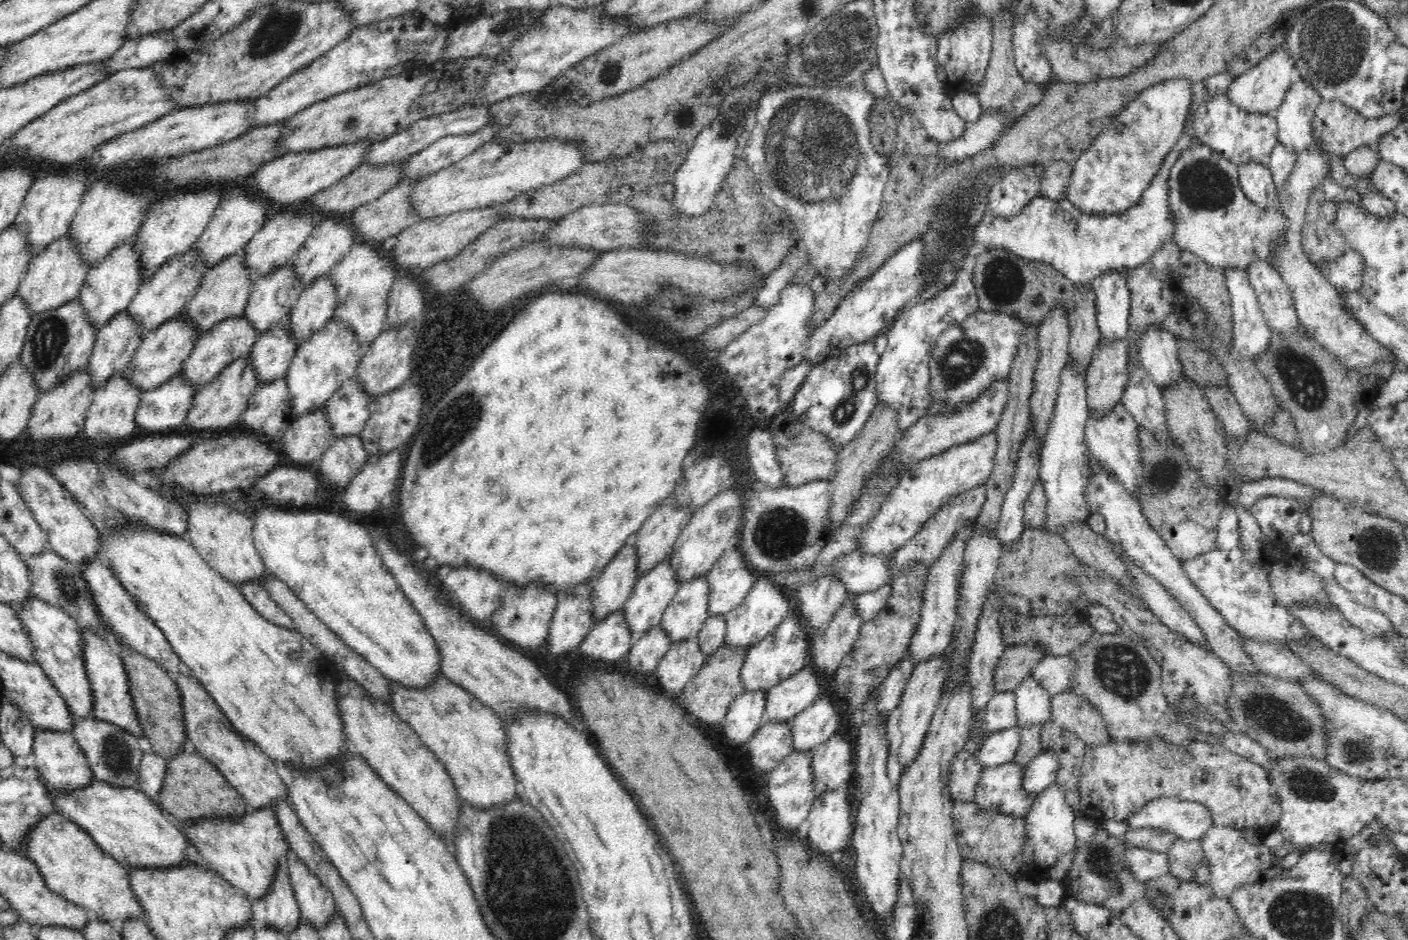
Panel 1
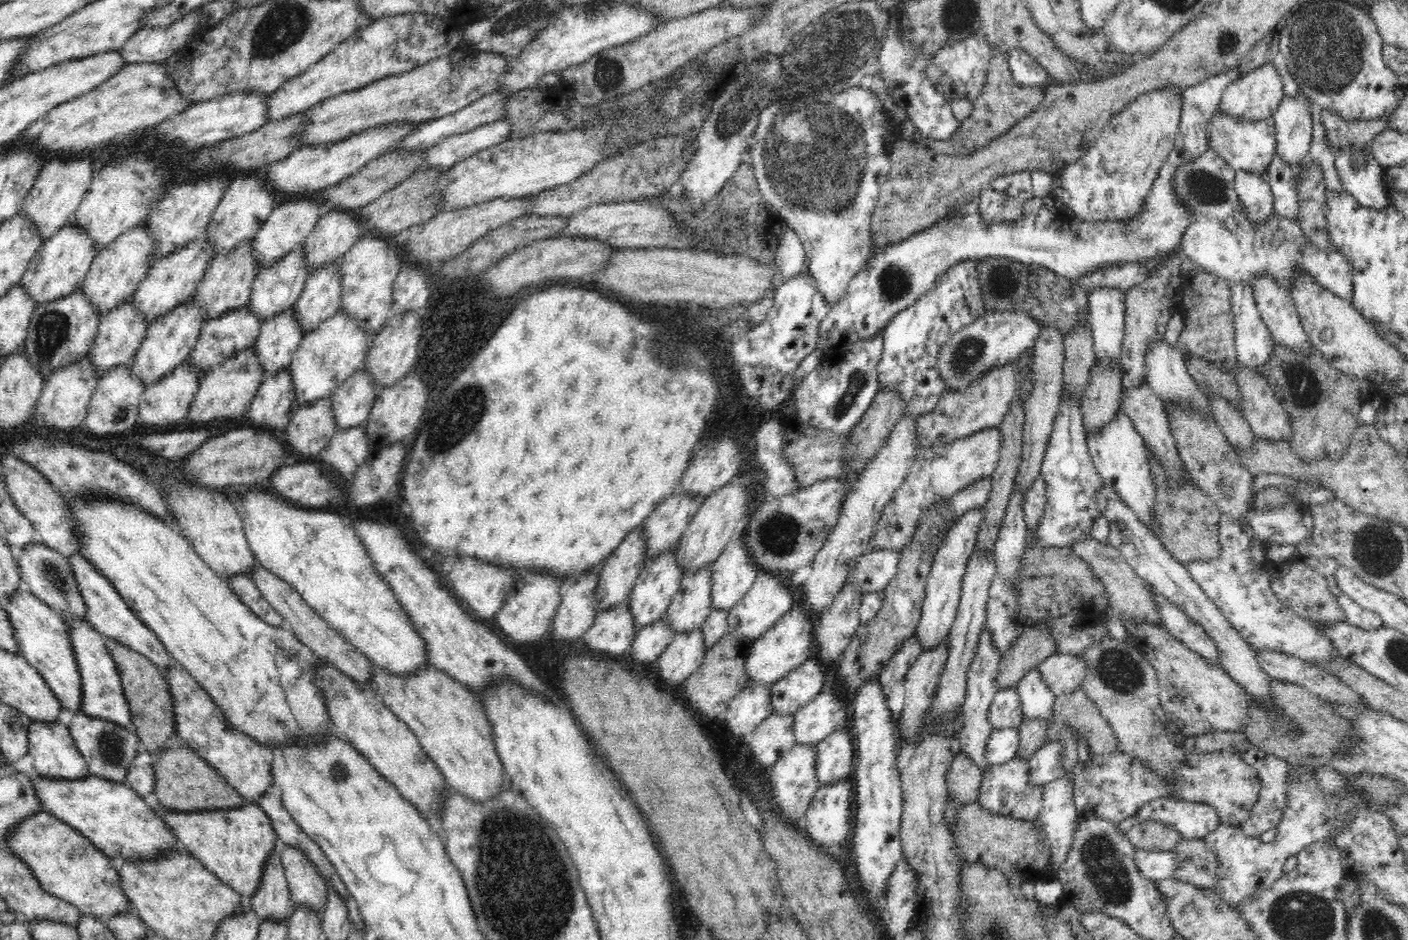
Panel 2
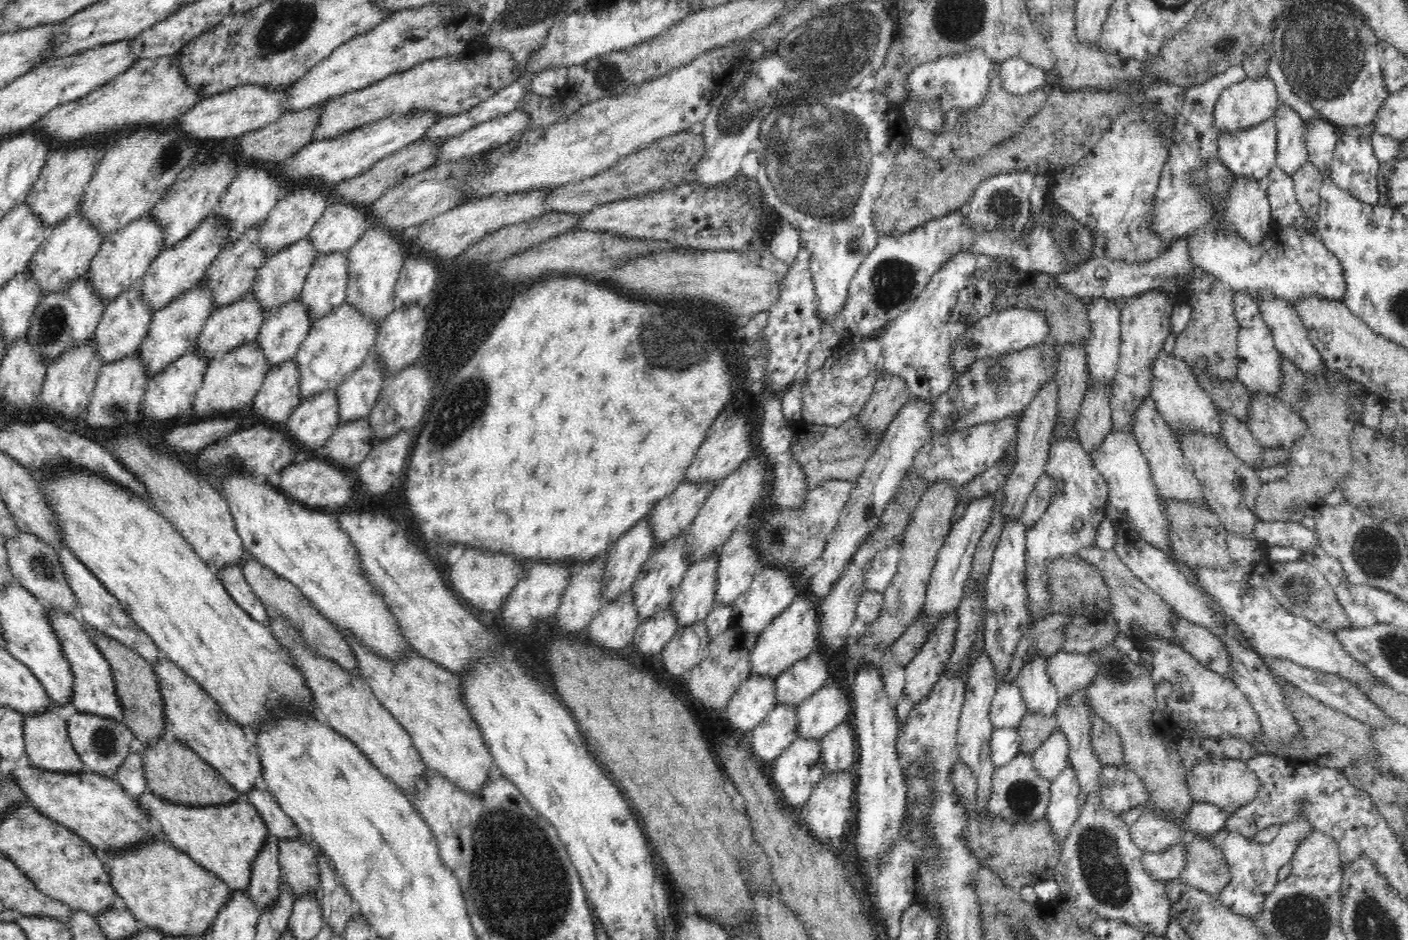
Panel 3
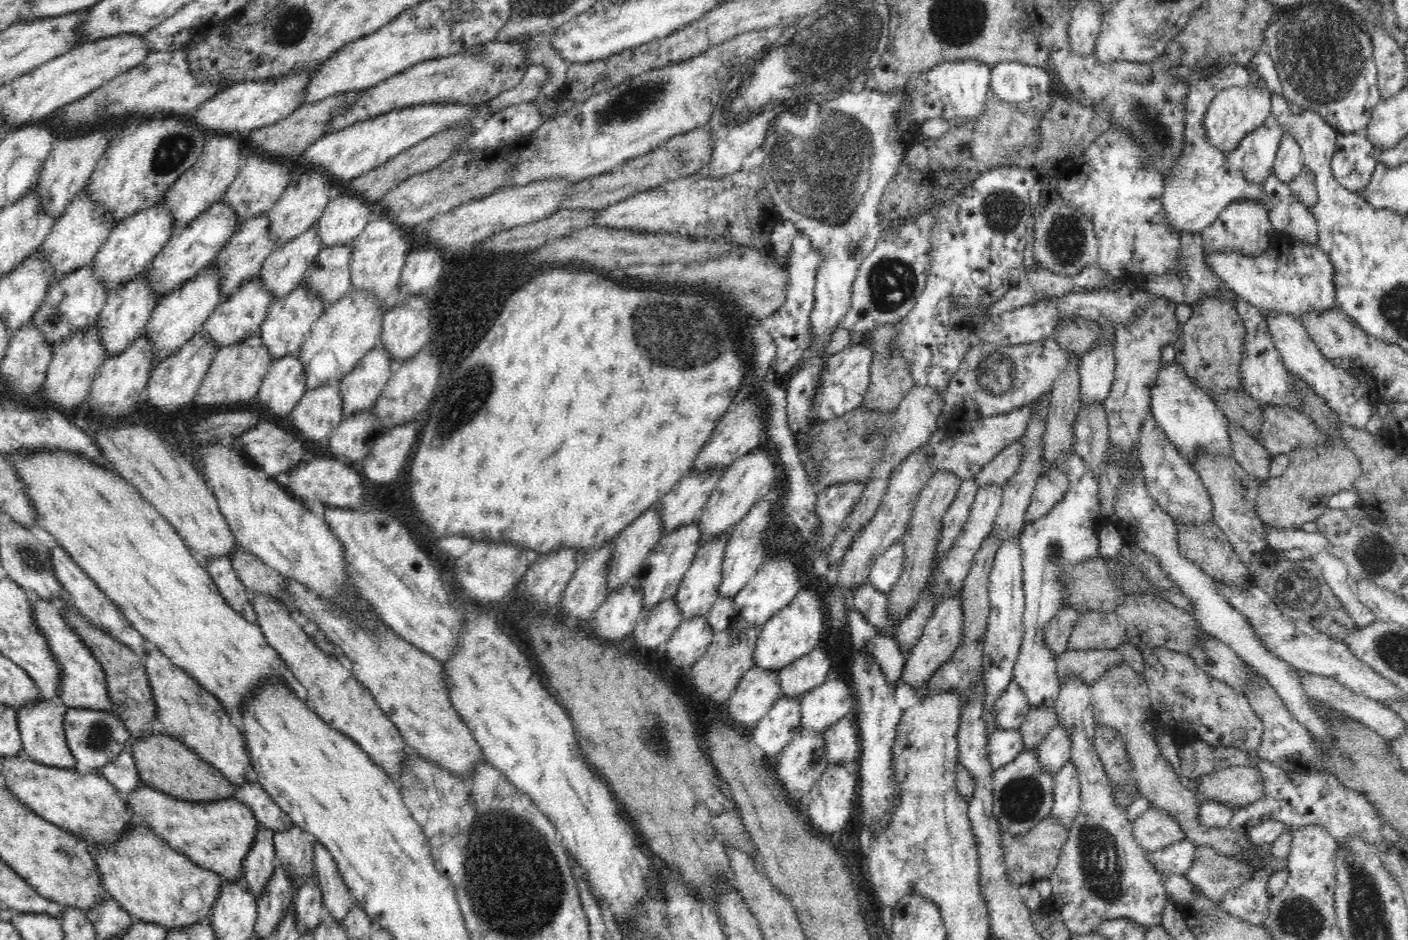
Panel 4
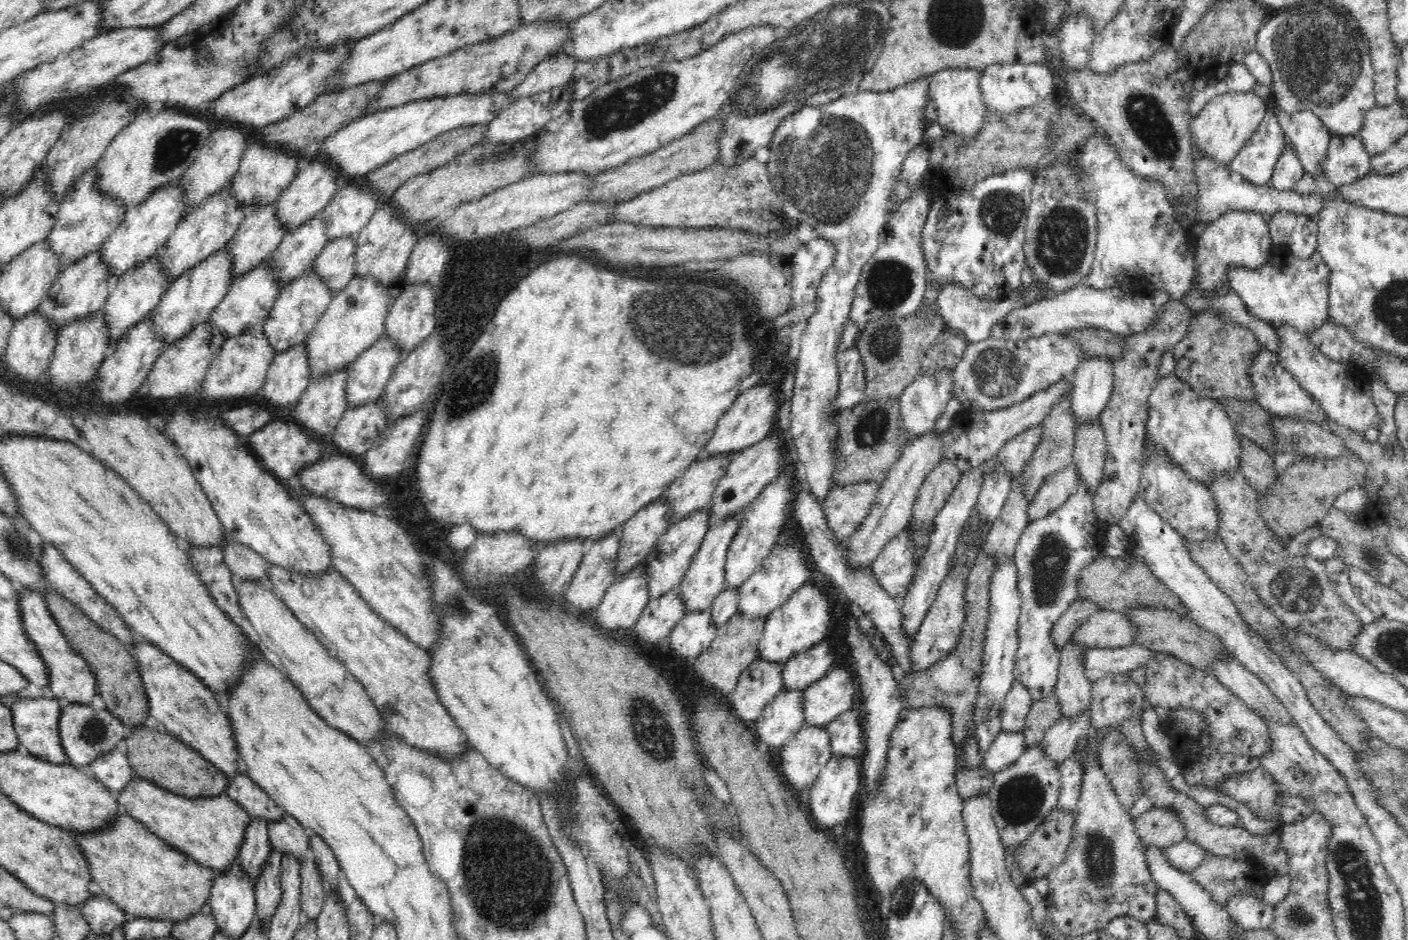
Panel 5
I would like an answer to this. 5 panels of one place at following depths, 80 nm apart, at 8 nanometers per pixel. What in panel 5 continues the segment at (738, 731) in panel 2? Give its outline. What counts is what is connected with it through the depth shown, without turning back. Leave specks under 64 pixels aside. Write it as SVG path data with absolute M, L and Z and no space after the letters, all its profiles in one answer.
M758 658L742 672L728 702L734 706L736 718L752 722L783 689L783 665Z

